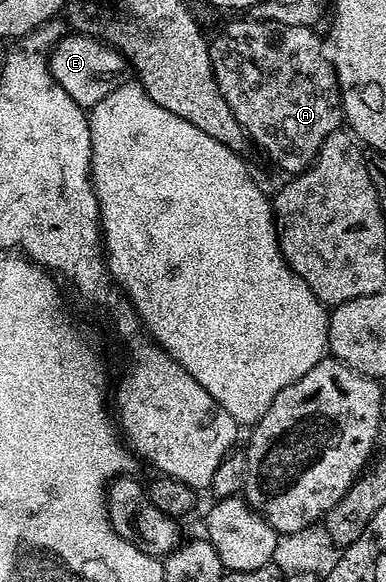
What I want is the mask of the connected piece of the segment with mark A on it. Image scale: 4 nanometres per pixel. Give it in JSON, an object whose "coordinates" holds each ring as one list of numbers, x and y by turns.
{"coordinates":[[243,17,210,39,216,82,252,143,294,176,314,162,325,136,344,125,339,78,312,27]]}

